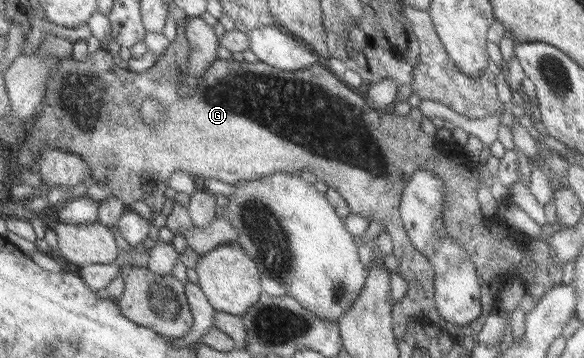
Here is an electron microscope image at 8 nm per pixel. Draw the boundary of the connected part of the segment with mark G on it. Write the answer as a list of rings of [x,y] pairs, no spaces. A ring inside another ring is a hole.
[[[190,16],[182,18],[177,24],[176,40],[171,42],[167,52],[157,57],[155,64],[141,73],[129,71],[125,65],[121,68],[105,47],[87,54],[83,62],[73,58],[61,58],[48,80],[44,98],[46,112],[42,114],[42,120],[38,117],[36,122],[30,123],[26,141],[17,151],[18,167],[37,169],[38,159],[44,149],[62,149],[77,154],[92,167],[92,182],[110,188],[111,195],[122,200],[127,211],[132,211],[132,203],[142,201],[158,214],[163,213],[167,202],[166,190],[174,172],[187,172],[195,177],[212,178],[237,185],[272,174],[299,174],[302,170],[309,170],[314,174],[315,180],[322,180],[327,188],[334,190],[344,200],[352,216],[378,222],[384,226],[383,232],[392,242],[391,256],[398,263],[396,274],[407,286],[406,294],[392,303],[391,330],[396,341],[407,331],[408,318],[424,324],[444,324],[444,320],[438,316],[434,308],[433,271],[429,263],[414,251],[407,240],[398,213],[404,185],[416,170],[430,171],[436,179],[442,181],[445,188],[444,229],[449,238],[457,242],[468,254],[470,266],[476,268],[479,279],[480,314],[468,325],[460,328],[460,337],[475,336],[480,331],[485,318],[496,309],[500,287],[513,280],[522,282],[520,274],[524,254],[533,263],[535,286],[549,288],[561,285],[561,268],[551,260],[554,252],[544,238],[525,238],[509,229],[498,216],[484,218],[476,199],[476,174],[472,174],[474,162],[464,156],[463,147],[454,144],[452,139],[440,141],[433,135],[422,132],[422,114],[417,107],[411,107],[409,112],[402,116],[392,114],[390,110],[376,111],[368,107],[366,100],[348,89],[341,79],[328,72],[323,64],[288,72],[278,70],[260,60],[248,63],[234,59],[216,59],[212,67],[208,67],[206,75],[200,77],[198,91],[190,97],[182,97],[180,84],[184,74],[188,74],[190,64],[190,42],[186,36],[188,19]],[[150,98],[158,99],[158,103],[162,105],[162,120],[156,126],[148,126],[142,118],[142,103]],[[144,184],[152,186],[151,193],[146,193]]]

